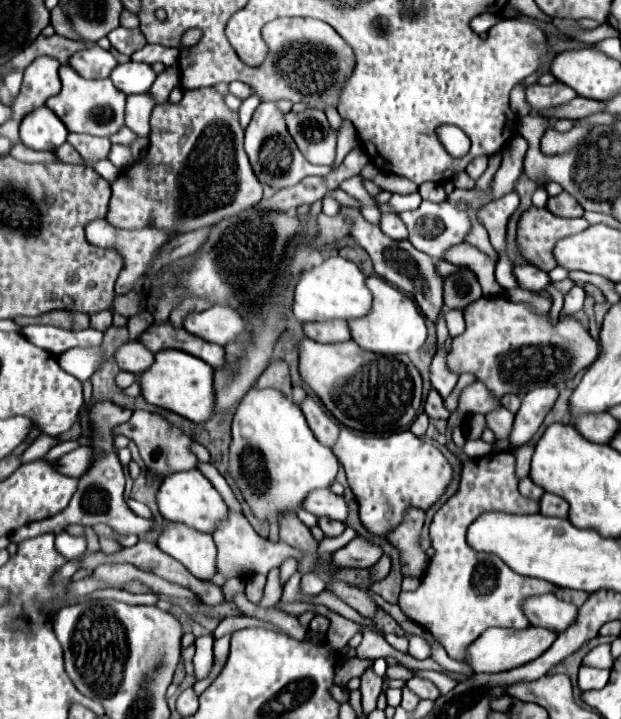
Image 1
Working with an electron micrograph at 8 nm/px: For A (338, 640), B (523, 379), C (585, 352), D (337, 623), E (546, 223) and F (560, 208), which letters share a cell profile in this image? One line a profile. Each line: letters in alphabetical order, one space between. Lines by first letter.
A D
B C
E
F

